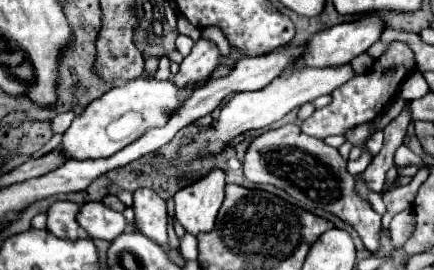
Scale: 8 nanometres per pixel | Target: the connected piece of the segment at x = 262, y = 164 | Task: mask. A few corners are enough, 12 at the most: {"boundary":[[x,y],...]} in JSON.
{"boundary":[[297,125],[265,131],[243,161],[307,211],[337,215],[377,251],[381,215],[335,147]]}

